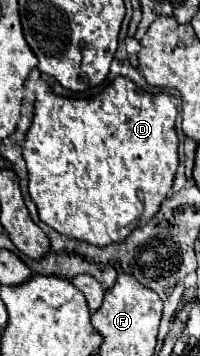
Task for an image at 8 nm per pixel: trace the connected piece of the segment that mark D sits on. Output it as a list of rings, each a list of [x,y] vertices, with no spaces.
[[[117,76],[101,94],[93,96],[93,98],[65,98],[65,96],[57,96],[53,92],[41,96],[35,102],[35,116],[33,116],[33,124],[37,124],[37,128],[31,124],[27,136],[25,136],[25,144],[23,144],[23,158],[27,162],[27,170],[29,170],[29,194],[33,198],[33,202],[37,204],[39,216],[45,224],[49,224],[51,228],[55,228],[59,234],[65,234],[69,238],[77,238],[95,246],[107,246],[113,242],[123,242],[137,226],[145,226],[157,212],[161,202],[167,198],[167,192],[173,186],[173,178],[179,166],[179,138],[175,132],[175,118],[177,118],[177,106],[175,106],[175,96],[165,94],[165,92],[145,92],[141,88],[137,88],[137,84],[125,76]]]

